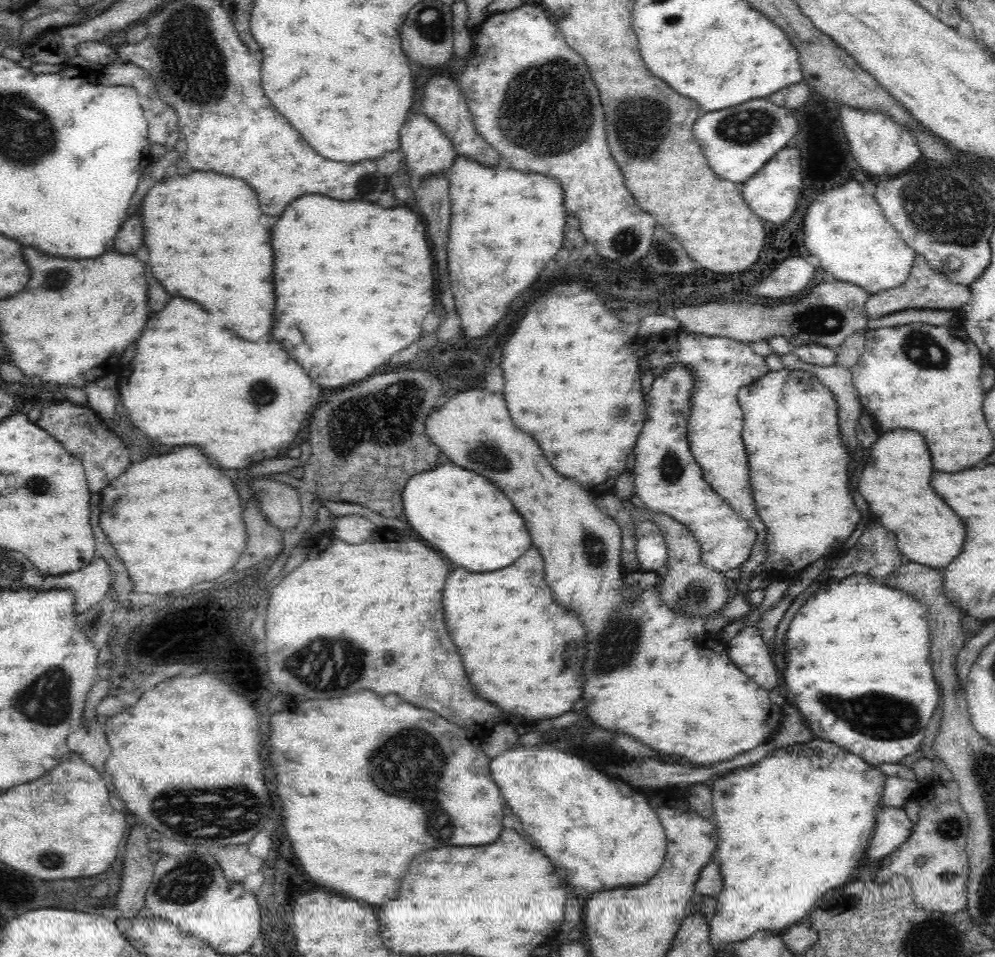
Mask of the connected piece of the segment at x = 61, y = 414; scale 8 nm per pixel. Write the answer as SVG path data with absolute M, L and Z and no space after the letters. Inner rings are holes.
M72 402L50 404L42 410L38 426L42 426L46 432L50 432L58 442L62 442L62 446L70 454L74 454L82 462L84 470L86 470L90 492L104 490L114 478L120 478L130 464L128 450L126 450L123 440L120 440L116 433L110 432L90 408L76 406Z

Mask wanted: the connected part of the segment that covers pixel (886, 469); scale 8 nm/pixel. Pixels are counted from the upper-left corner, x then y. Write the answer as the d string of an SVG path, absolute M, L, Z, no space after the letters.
M894 430L880 436L872 446L870 464L864 468L858 488L878 522L897 536L897 547L904 556L922 566L944 570L962 552L966 530L954 510L932 490L932 472L930 452L922 434Z

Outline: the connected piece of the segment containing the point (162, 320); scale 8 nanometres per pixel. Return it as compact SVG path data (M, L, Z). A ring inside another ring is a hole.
M172 298L168 302L168 306L158 312L156 316L152 316L144 328L144 334L142 338L138 340L138 346L136 346L136 356L134 360L120 372L118 376L118 392L120 392L120 398L124 402L124 408L132 420L132 424L144 432L146 438L158 442L158 444L166 444L166 446L200 446L202 452L210 458L210 460L216 460L222 468L244 468L248 466L250 462L260 462L260 460L266 460L266 458L279 457L282 452L285 452L292 444L292 440L296 438L296 434L300 432L300 424L310 419L310 413L321 402L318 394L320 394L320 388L318 383L314 380L310 380L310 376L300 368L300 364L290 358L290 354L286 354L280 344L274 340L274 331L272 326L272 332L268 336L262 336L256 340L256 346L258 346L258 354L254 358L246 358L246 360L240 360L238 358L232 358L232 340L234 340L234 334L228 330L228 328L222 328L226 326L224 324L224 318L220 318L220 314L210 314L208 310L204 310L202 306L198 306L196 302L190 302L186 298ZM218 326L218 338L204 338L208 336L206 332L214 332L214 328ZM262 362L266 364L264 370L258 370L258 366L262 366Z

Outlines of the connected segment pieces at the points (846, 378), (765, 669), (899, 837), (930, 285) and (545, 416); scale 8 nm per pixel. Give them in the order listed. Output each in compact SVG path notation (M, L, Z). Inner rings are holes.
M795 354L780 355L785 368L790 370L808 371L817 376L819 381L834 395L838 403L838 420L840 420L840 434L848 450L854 454L858 448L856 438L856 422L862 416L863 407L858 402L859 392L853 383L852 371L848 366L832 364L832 366L818 366L802 362Z
M744 627L724 647L728 648L732 662L764 690L772 690L781 685L766 642L758 628Z
M880 805L876 813L874 835L864 852L862 868L894 852L908 838L912 829L913 825L903 808Z
M921 254L915 255L910 277L900 286L890 290L882 290L873 294L866 301L866 312L870 319L876 320L883 316L900 312L901 310L958 310L962 311L972 298L970 284L956 284L950 282L942 273L934 271L926 258Z
M562 284L544 294L542 308L538 306L538 298L532 302L504 346L504 398L508 402L510 416L542 418L514 420L514 424L538 440L546 458L562 476L576 478L588 492L612 492L612 484L624 472L628 454L632 452L638 432L648 418L644 414L647 404L640 384L639 358L631 349L636 340L640 337L628 336L622 320L608 312L592 290L584 290L580 284Z

